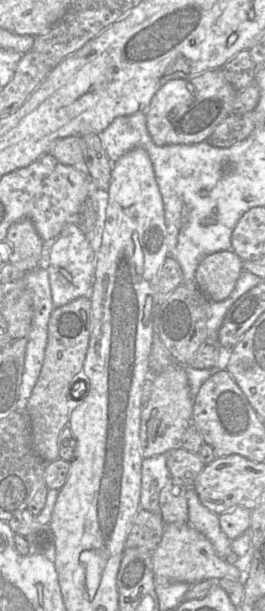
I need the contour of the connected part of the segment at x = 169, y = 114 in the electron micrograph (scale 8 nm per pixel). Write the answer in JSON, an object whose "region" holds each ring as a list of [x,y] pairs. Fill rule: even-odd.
{"region":[[[221,69],[207,70],[192,78],[170,80],[155,93],[145,111],[147,130],[158,146],[207,141],[216,126],[231,114],[237,93]]]}

